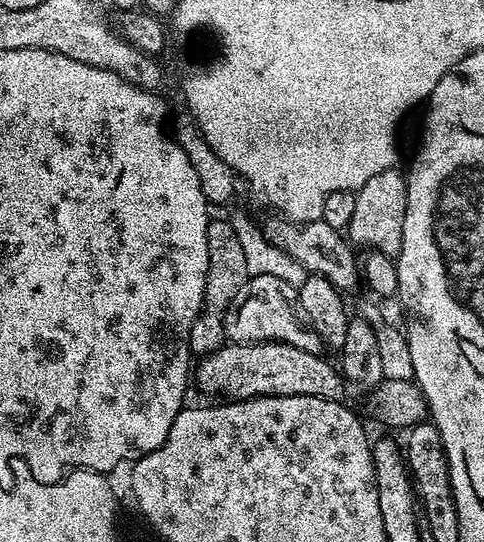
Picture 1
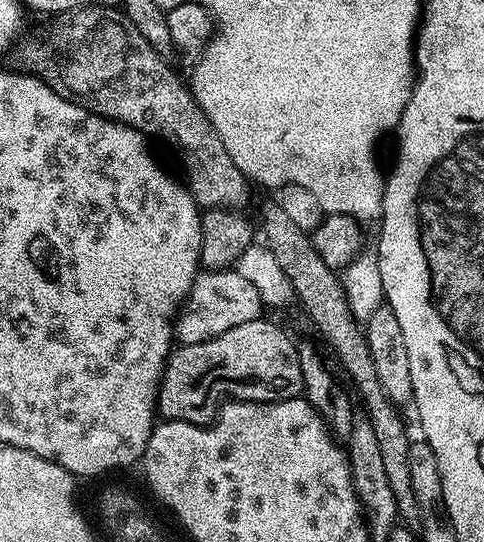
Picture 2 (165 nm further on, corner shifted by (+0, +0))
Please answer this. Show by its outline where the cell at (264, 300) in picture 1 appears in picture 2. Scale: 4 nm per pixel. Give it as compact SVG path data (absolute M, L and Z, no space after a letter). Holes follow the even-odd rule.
M237 270L222 272L201 271L192 283L190 294L180 305L180 311L174 321L174 336L180 344L197 344L206 342L242 322L254 322L261 319L262 303L258 290Z

